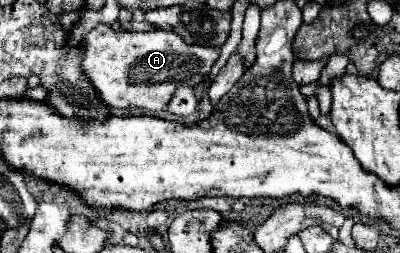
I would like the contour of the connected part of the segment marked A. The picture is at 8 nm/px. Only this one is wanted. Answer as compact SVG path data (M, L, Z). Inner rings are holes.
M97 25L83 41L81 71L97 89L103 105L109 107L139 107L145 111L161 111L167 107L175 89L181 85L195 87L209 73L219 57L219 47L187 45L177 33L169 31L115 31L109 25Z

